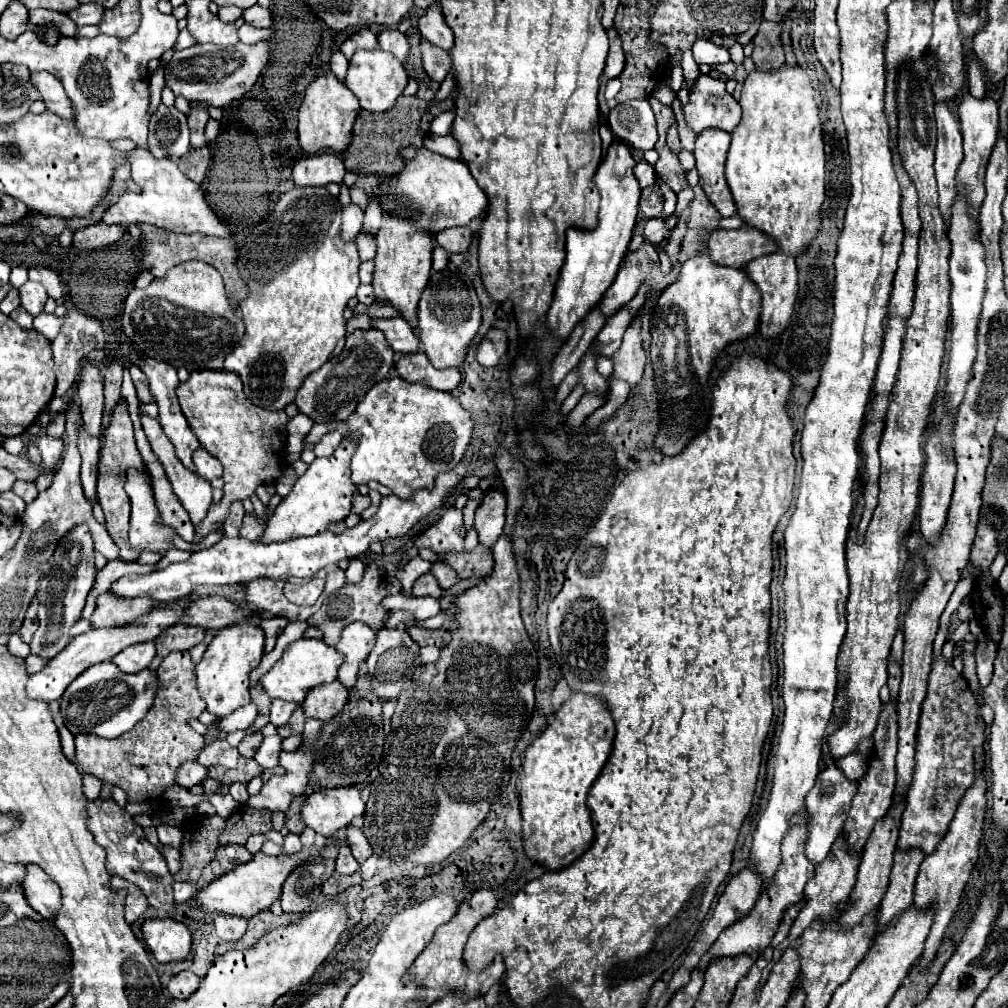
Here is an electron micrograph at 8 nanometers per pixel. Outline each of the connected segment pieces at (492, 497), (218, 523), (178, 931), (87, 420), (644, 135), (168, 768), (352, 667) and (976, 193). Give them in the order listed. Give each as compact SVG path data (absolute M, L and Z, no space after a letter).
M490 488L482 498L480 508L476 510L474 528L478 530L480 544L492 546L498 540L498 536L502 534L502 526L504 526L504 510L506 510L504 490Z
M192 372L190 378L178 386L176 394L196 438L224 466L224 498L210 507L198 528L198 534L208 536L224 526L234 500L244 500L254 494L256 486L272 483L272 464L276 464L276 450L284 450L288 438L286 424L290 418L284 410L270 412L254 406L246 398L240 378L234 372Z
M154 918L142 924L142 938L156 962L180 962L190 954L192 932L174 918Z
M86 364L80 372L78 382L78 398L84 408L84 430L90 436L98 436L102 432L102 412L104 412L104 380L100 380L100 370Z
M628 100L624 104L618 104L616 108L610 110L608 114L608 124L610 130L614 134L616 140L622 140L624 144L628 144L634 150L650 150L654 148L654 144L658 139L656 120L648 100Z
M172 652L156 670L158 690L156 698L134 730L120 738L106 740L94 734L76 736L76 764L82 772L90 772L100 780L112 782L128 794L128 802L144 802L136 794L166 794L176 784L176 772L184 760L198 756L204 746L204 736L190 728L188 720L198 718L204 710L204 698L198 694L196 672L190 652Z
M352 622L342 630L340 640L334 646L340 654L346 654L346 658L338 670L338 678L342 680L342 684L348 690L354 688L354 684L356 684L358 664L362 660L366 660L366 656L370 654L372 646L374 646L374 636L376 636L376 632L372 628L368 628L364 622Z
M964 90L962 96L958 98L958 118L964 138L964 160L958 168L958 176L960 180L964 180L964 184L968 184L968 192L972 192L972 208L980 208L984 200L984 172L986 172L988 152L992 150L998 132L998 102L990 96L974 98L968 90Z

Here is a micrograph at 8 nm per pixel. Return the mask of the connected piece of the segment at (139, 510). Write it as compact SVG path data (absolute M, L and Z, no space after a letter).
M128 468L128 482L126 482L126 494L132 502L132 516L130 516L130 546L138 548L138 550L148 550L148 552L158 552L158 554L166 554L170 548L174 548L174 538L178 536L176 530L168 524L162 522L162 514L158 510L158 502L154 498L154 486L152 486L152 474L148 472L148 468L144 470L136 470L136 468Z

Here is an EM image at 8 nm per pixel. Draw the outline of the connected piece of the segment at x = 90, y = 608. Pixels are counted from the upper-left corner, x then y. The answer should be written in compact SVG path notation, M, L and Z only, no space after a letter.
M112 560L108 562L96 576L96 582L94 582L94 588L90 590L88 594L88 600L86 600L86 606L84 606L84 612L80 618L90 618L92 612L94 612L94 606L96 606L96 598L104 592L110 590L110 586L124 574L150 574L156 570L155 565L149 564L128 564L128 562L118 562L118 560Z

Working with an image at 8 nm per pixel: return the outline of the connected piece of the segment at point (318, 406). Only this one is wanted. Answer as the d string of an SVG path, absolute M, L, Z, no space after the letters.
M376 328L370 330L354 330L346 336L344 352L338 358L330 358L320 370L306 376L302 382L296 404L302 414L310 416L314 422L330 422L330 420L346 420L356 404L364 398L368 388L384 380L394 366L394 350L386 342L384 334Z

